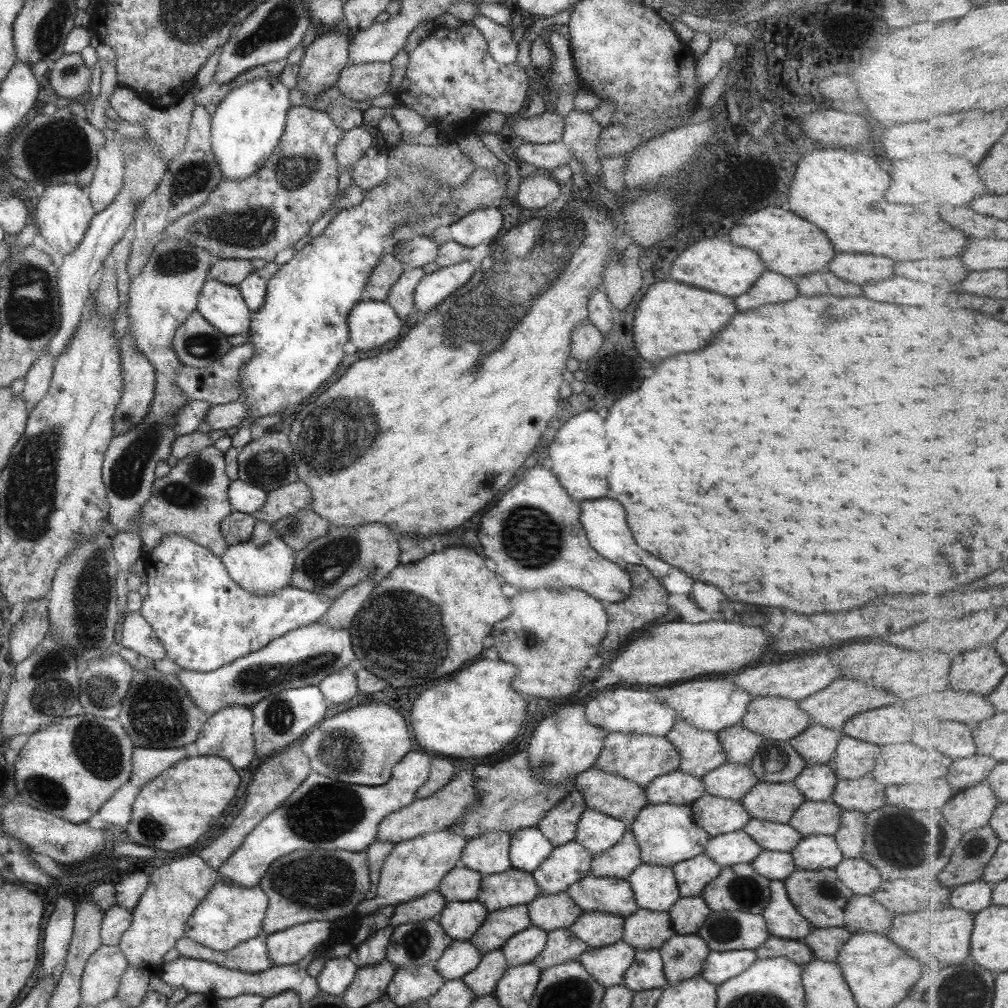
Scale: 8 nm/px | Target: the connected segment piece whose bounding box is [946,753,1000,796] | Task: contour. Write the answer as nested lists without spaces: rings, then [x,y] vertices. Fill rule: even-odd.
[[[979,753],[969,758],[955,759],[946,777],[951,783],[953,796],[980,782],[988,781],[989,774],[999,763],[1000,761],[992,756]]]

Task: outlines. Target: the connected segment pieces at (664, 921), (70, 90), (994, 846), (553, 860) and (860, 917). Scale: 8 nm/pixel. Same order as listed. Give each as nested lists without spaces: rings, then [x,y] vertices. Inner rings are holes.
[[[638,908],[624,917],[621,939],[635,951],[658,949],[673,935],[669,915]]]
[[[80,53],[63,54],[50,63],[48,79],[63,104],[89,92],[91,71],[83,63]]]
[[[989,825],[965,833],[951,864],[941,873],[941,881],[954,888],[978,881],[1001,844],[999,835]]]
[[[575,840],[553,847],[547,858],[531,872],[539,894],[563,892],[573,882],[585,878],[589,875],[589,862],[592,857],[591,853]]]
[[[851,895],[843,908],[843,928],[851,934],[872,932],[887,935],[893,914],[871,895]]]

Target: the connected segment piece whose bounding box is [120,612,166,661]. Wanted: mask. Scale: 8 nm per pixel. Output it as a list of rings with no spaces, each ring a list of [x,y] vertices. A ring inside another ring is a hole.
[[[128,613],[121,626],[121,644],[152,661],[159,661],[166,656],[163,645],[156,634],[138,613]]]

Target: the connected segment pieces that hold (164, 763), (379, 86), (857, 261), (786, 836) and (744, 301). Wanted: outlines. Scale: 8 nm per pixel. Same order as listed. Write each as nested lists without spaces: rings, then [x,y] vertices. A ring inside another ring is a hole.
[[[183,747],[164,749],[133,748],[131,754],[131,774],[128,782],[133,786],[143,786],[151,778],[155,778],[159,772],[167,770],[175,762],[183,760],[187,756]]]
[[[365,62],[344,67],[335,87],[341,91],[341,98],[352,101],[370,100],[386,93],[391,76],[391,63]]]
[[[835,254],[827,264],[829,272],[853,284],[873,284],[877,280],[891,278],[893,260],[869,254]]]
[[[749,819],[742,829],[762,850],[790,852],[801,839],[801,835],[787,823]]]
[[[763,272],[755,284],[741,296],[733,300],[737,310],[749,310],[763,304],[783,302],[798,296],[793,278],[775,274],[775,272]]]

